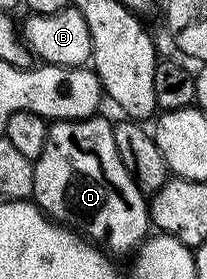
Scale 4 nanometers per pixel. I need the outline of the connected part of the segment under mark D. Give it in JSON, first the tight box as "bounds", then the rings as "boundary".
{"bounds":[31,113,150,256],"boundary":[[[97,113],[88,119],[58,119],[48,123],[42,153],[32,164],[31,198],[49,219],[69,229],[88,227],[87,238],[102,245],[105,252],[113,256],[131,256],[150,235],[148,199],[140,192],[138,185],[134,185],[130,173],[126,173],[126,165],[122,165],[122,157],[118,157],[118,145],[114,145],[112,132],[113,120],[103,119],[102,116],[103,114]]]}

